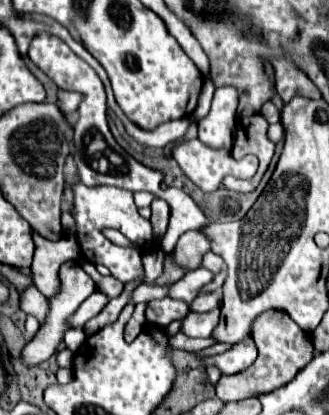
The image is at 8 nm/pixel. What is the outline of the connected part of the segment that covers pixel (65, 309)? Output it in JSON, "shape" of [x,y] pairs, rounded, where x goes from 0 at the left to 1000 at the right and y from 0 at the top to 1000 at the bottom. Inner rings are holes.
{"shape":[[[188,639],[188,653],[182,653],[182,667],[207,667],[207,672],[182,672],[182,696],[164,716],[146,716],[146,759],[134,769],[134,778],[122,783],[109,812],[73,836],[73,851],[67,851],[67,865],[85,884],[97,880],[122,880],[128,870],[152,865],[170,846],[176,846],[176,831],[195,822],[195,807],[201,798],[213,793],[213,778],[207,769],[231,754],[231,745],[292,701],[292,682],[280,677],[280,667],[243,643],[243,639]]]}

